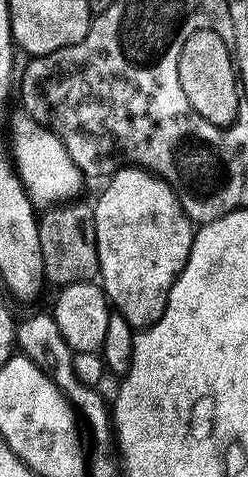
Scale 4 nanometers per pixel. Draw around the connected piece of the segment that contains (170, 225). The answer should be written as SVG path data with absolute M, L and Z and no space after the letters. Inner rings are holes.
M123 167L111 174L98 201L93 202L94 230L98 248L98 277L106 300L128 319L130 328L137 331L156 323L167 305L167 297L180 271L187 263L196 232L193 222L184 211L175 191L168 182L148 169Z

